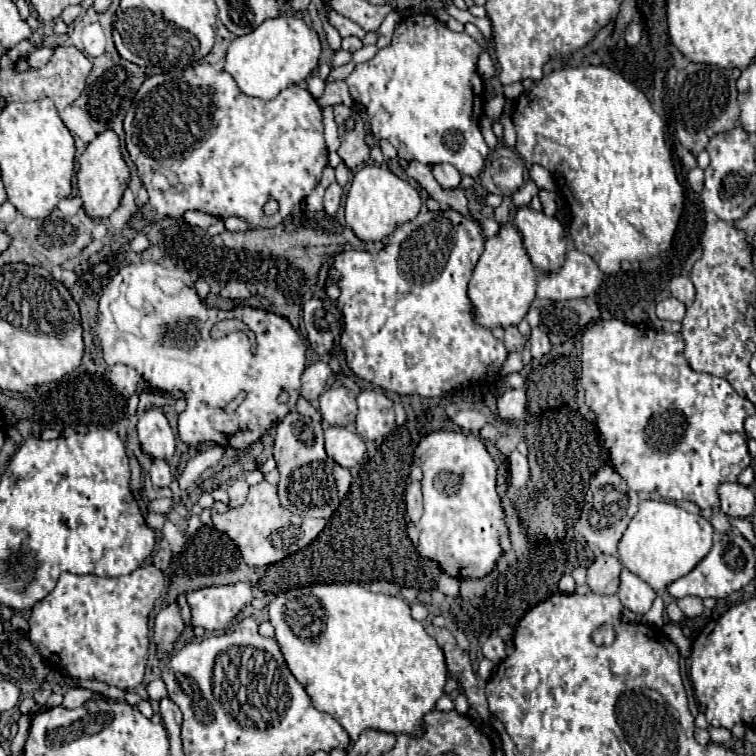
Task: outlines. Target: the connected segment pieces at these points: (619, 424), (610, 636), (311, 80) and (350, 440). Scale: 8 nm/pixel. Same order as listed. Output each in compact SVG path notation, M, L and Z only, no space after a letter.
M605 320L605 322L597 322L595 326L591 326L583 338L583 350L581 350L581 366L583 366L583 374L581 374L581 384L585 388L585 404L591 408L591 412L595 414L595 422L597 428L601 432L603 444L611 454L611 462L613 468L625 478L625 482L629 484L629 488L633 488L635 492L657 492L663 498L681 502L681 500L691 500L697 502L701 508L711 508L717 504L719 496L717 496L717 488L723 482L737 482L739 474L751 464L751 454L747 450L747 434L743 430L743 420L749 416L747 412L747 404L751 404L749 400L745 400L743 396L739 396L733 386L719 376L713 374L701 374L689 368L687 360L683 358L683 336L681 334L667 334L667 332L657 332L653 328L643 328L643 326L633 326L633 324L625 324L621 320Z
M601 626L595 634L593 634L595 644L611 644L615 640L615 632L611 626Z
M310 75L307 78L308 88L309 92L312 94L312 96L317 99L319 98L325 89L325 83L319 78L317 75Z
M331 426L325 430L325 450L339 466L353 468L365 456L365 442L349 428Z

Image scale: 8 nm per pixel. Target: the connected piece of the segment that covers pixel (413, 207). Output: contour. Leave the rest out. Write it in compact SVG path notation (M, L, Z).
M365 166L351 182L345 200L345 220L355 236L363 242L379 242L387 238L397 226L413 220L419 214L421 198L413 186L397 178L389 168Z

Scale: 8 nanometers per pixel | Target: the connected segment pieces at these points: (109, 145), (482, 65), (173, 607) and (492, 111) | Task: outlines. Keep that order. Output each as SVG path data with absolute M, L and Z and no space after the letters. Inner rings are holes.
M113 130L101 132L93 142L89 142L87 150L79 158L79 172L77 172L77 186L79 186L79 196L83 200L83 208L91 218L107 218L117 206L119 200L129 184L131 172L127 162L123 160L121 154L121 142L119 136Z
M485 48L485 50L481 50L481 54L479 54L479 64L477 64L477 70L479 70L479 74L481 74L485 80L491 80L491 78L497 74L495 62L491 60L491 56L489 56L487 48Z
M177 602L169 604L155 616L155 626L153 626L153 640L157 644L157 658L167 658L169 652L173 650L179 634L183 632L185 624L181 618L181 608Z
M503 94L493 96L493 98L487 102L487 116L493 118L493 120L497 120L497 118L501 116L501 112L503 112L503 104L505 104L505 96L503 96Z

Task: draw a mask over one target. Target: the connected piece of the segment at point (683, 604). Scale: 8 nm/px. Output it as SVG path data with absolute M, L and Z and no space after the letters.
M685 596L681 600L677 600L677 606L683 610L685 616L689 618L695 618L703 612L703 600L697 598L697 596Z

